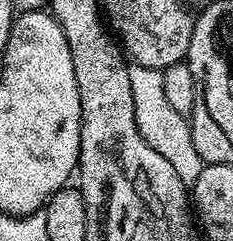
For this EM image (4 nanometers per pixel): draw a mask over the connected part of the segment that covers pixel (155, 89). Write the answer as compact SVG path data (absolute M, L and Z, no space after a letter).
M137 66L130 71L129 77L133 83L133 97L137 111L137 129L143 138L159 154L163 154L179 169L186 181L192 182L199 178L203 167L201 155L197 153L193 141L193 129L190 121L171 102L167 102L167 94L163 92L162 69Z

